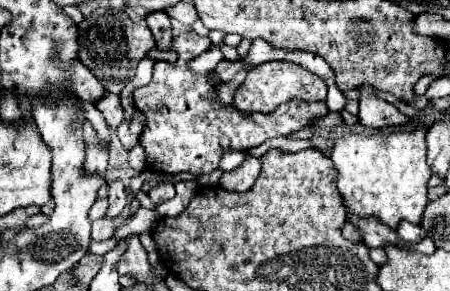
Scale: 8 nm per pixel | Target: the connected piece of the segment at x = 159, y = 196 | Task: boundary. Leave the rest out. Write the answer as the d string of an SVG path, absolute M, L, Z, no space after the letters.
M163 182L163 184L155 186L155 188L151 188L151 192L149 192L149 198L153 200L155 206L157 206L159 202L163 202L163 200L173 198L173 196L175 196L175 186L173 186L171 182Z

